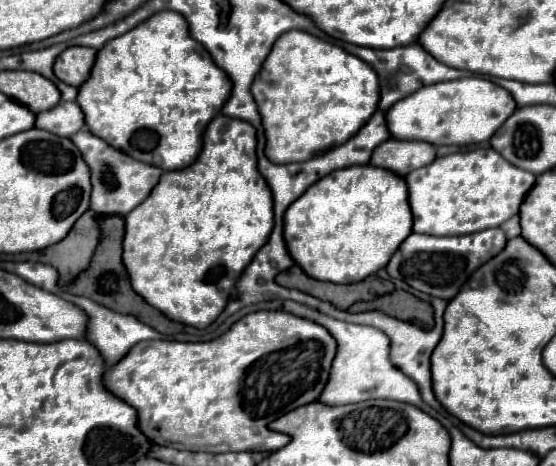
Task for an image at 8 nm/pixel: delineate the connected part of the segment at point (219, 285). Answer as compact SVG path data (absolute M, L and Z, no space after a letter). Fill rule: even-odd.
M216 115L210 121L210 133L208 127L204 131L204 145L202 145L202 153L198 155L198 159L180 171L166 171L160 177L160 183L152 189L150 197L138 205L138 209L134 209L128 217L126 217L126 235L124 235L124 265L130 273L132 279L132 287L136 293L140 293L152 307L160 309L168 319L178 321L182 325L192 325L196 329L206 329L226 307L238 277L242 275L242 271L248 267L248 263L252 261L252 257L256 255L256 251L268 241L270 237L270 229L274 227L274 211L272 211L272 193L270 187L266 185L266 179L258 173L258 161L256 161L256 131L248 121L242 119L232 119L226 115Z

